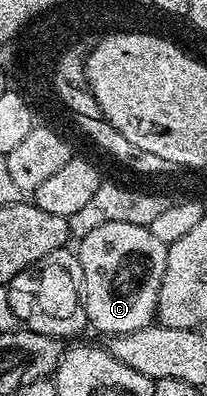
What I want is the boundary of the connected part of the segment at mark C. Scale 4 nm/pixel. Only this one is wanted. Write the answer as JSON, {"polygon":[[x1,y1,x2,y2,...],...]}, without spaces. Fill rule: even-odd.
{"polygon":[[100,224,76,246,82,269,84,314,102,336,127,334,151,325,158,309,158,289,164,280,167,243,156,240,149,226]]}

